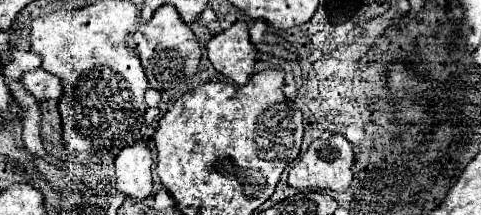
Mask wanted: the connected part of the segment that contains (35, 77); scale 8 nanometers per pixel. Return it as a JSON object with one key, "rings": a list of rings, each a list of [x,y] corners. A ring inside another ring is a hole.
{"rings":[[[34,69],[22,75],[24,87],[36,97],[36,101],[50,101],[62,95],[60,79],[56,75],[46,73],[44,69]]]}

